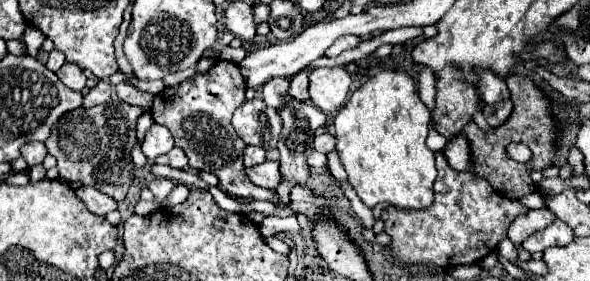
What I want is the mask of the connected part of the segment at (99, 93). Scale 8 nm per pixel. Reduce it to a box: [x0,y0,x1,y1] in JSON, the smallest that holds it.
[83,80,111,108]

